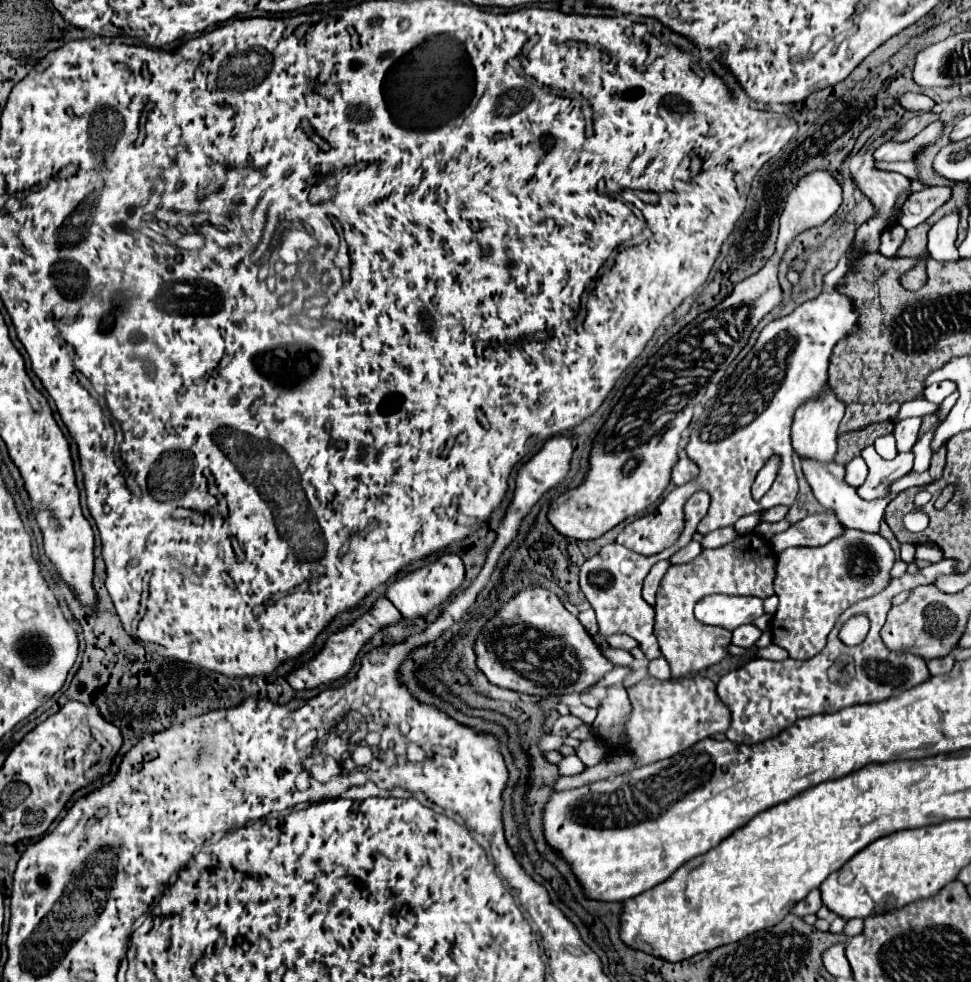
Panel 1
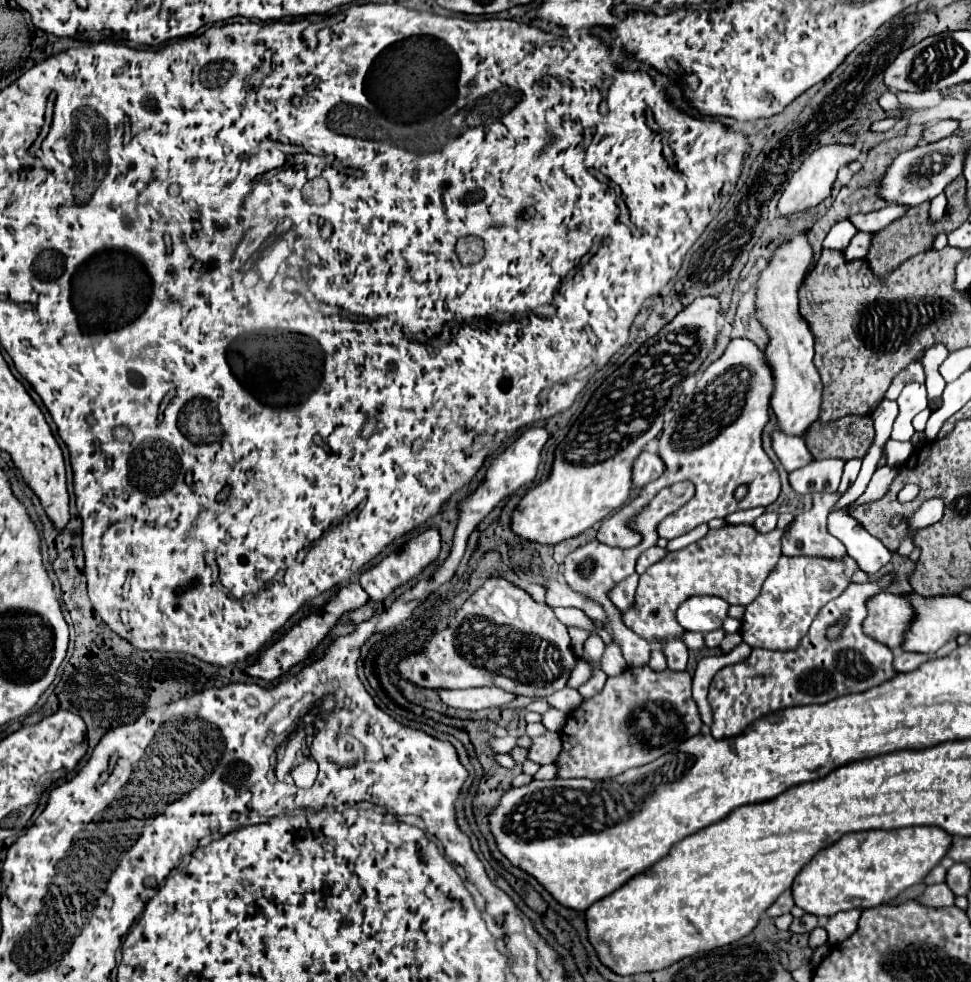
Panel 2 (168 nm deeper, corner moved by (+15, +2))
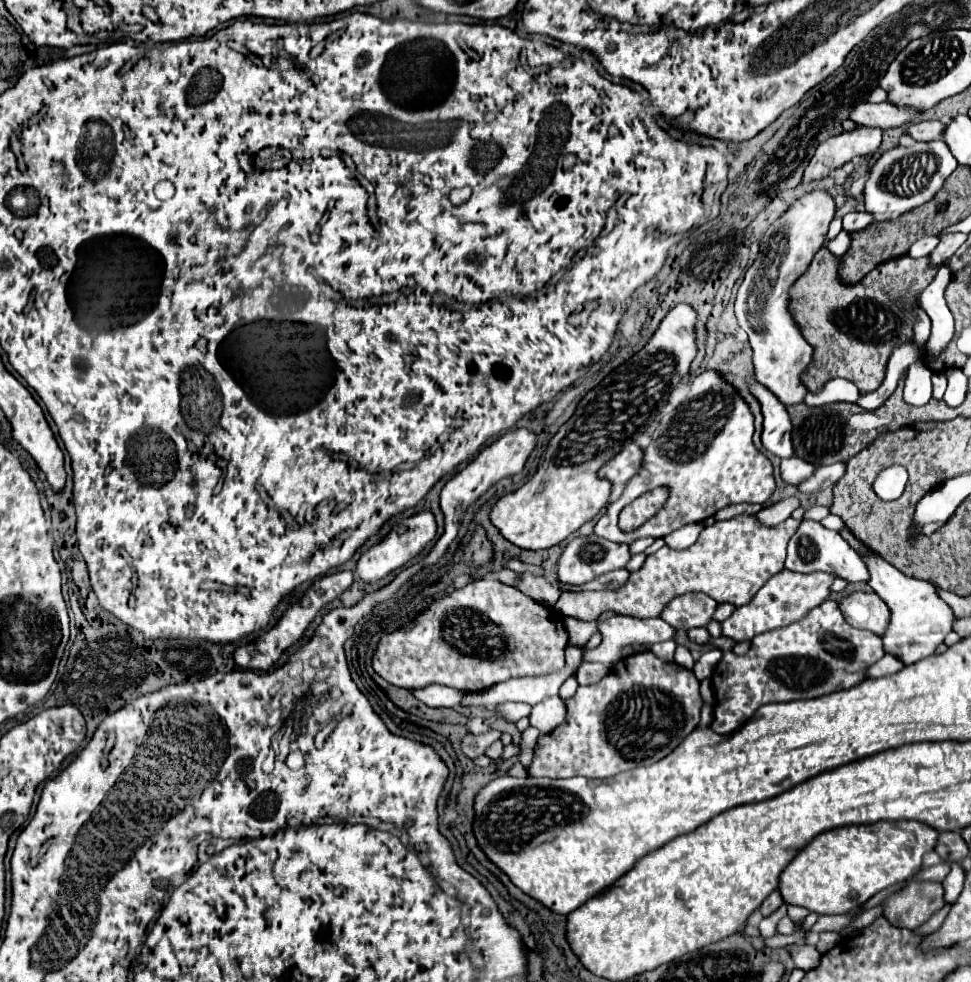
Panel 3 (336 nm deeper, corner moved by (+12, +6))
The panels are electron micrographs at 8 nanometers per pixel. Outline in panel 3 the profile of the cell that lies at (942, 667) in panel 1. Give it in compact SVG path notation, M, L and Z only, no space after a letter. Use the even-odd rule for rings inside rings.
M886 654L884 658L880 658L880 662L876 662L876 666L872 666L872 670L868 670L868 678L880 678L880 676L890 676L896 674L898 670L904 668L904 662L892 654Z

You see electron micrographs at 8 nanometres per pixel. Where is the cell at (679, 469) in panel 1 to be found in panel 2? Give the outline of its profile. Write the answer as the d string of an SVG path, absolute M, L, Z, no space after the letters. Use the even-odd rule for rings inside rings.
M651 452L639 454L637 460L633 462L633 486L637 486L637 488L645 486L653 478L661 476L663 470L665 470L665 464L661 462L661 458L657 454L651 454Z

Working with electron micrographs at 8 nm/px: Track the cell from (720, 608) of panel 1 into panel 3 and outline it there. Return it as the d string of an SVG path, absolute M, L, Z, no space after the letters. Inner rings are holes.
M684 594L674 598L662 612L662 618L676 630L692 630L706 626L716 612L718 602L708 594Z

